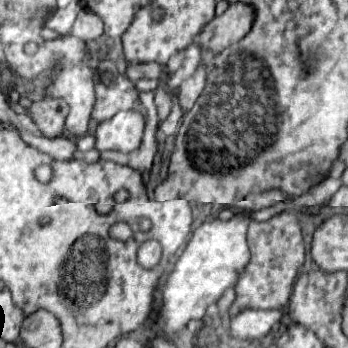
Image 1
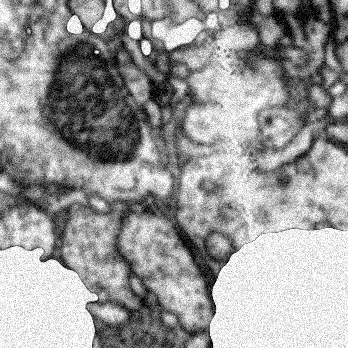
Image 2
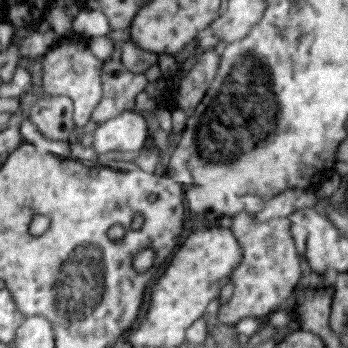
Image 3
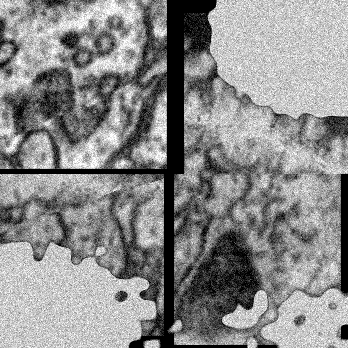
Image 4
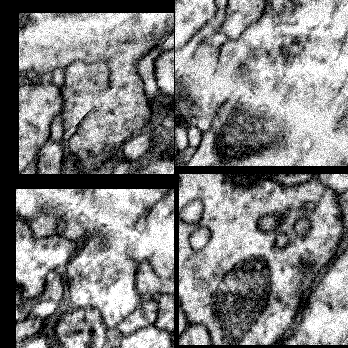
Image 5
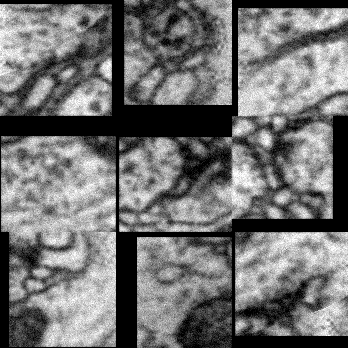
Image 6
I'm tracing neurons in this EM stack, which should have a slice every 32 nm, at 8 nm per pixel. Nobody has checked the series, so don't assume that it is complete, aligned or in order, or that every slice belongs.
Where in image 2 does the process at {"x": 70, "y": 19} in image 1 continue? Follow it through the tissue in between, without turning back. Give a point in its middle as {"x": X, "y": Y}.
{"x": 270, "y": 33}

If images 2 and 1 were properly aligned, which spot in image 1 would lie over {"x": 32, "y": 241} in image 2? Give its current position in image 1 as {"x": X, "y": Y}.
{"x": 333, "y": 249}

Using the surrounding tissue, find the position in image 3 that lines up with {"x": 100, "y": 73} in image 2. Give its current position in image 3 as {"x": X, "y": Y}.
{"x": 230, "y": 79}

